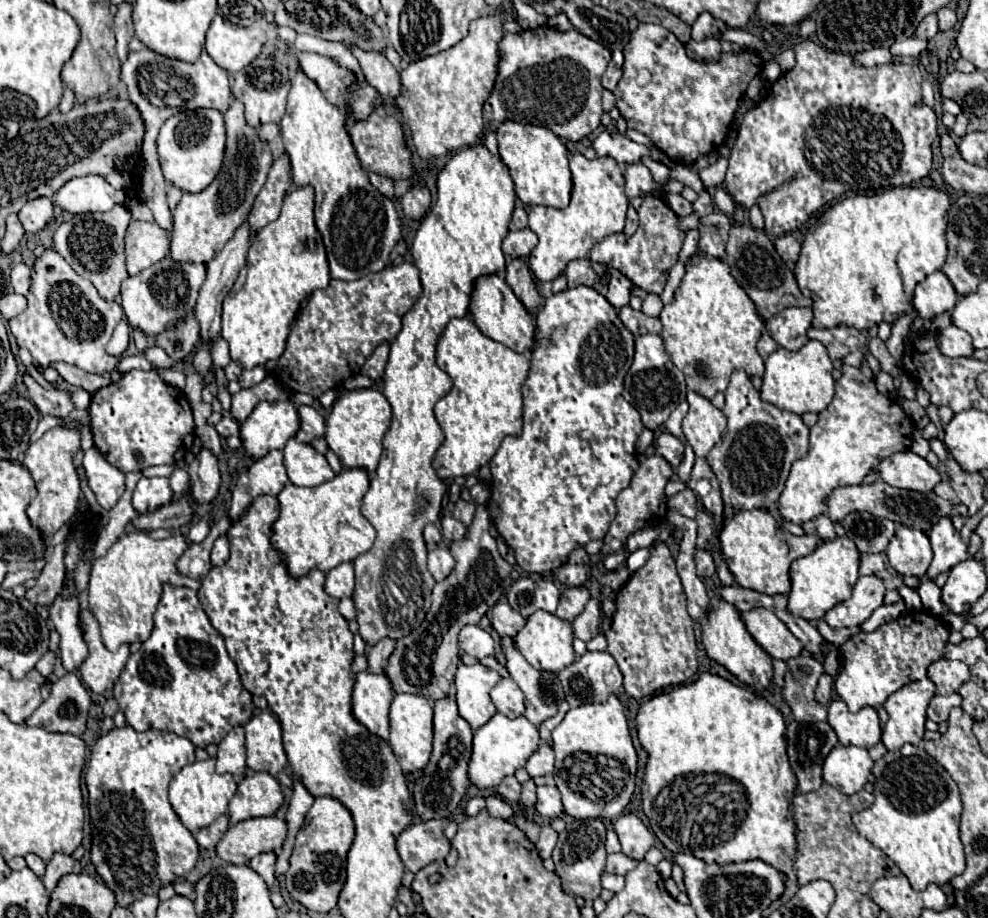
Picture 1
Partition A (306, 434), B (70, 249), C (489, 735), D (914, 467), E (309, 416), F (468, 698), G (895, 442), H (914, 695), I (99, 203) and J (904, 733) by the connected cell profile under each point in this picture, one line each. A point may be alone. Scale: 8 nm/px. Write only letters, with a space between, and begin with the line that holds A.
A E
B
C
D
F
G
H J
I

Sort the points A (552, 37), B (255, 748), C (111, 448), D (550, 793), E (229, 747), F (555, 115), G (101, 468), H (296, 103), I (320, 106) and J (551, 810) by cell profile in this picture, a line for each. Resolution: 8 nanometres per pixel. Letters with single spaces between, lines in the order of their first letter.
A F
B
C
D J
E
G
H I

